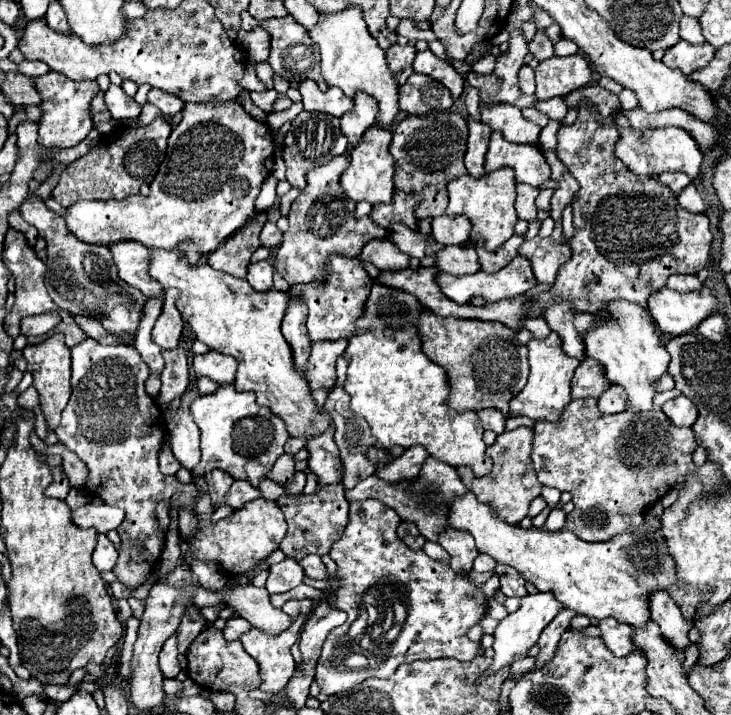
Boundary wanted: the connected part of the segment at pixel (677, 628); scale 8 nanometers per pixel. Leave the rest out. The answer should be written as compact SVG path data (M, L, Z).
M654 590L648 596L648 604L650 604L650 616L664 632L664 638L668 638L670 644L676 644L676 648L684 650L690 644L688 630L692 626L682 618L676 602L668 596L666 590Z

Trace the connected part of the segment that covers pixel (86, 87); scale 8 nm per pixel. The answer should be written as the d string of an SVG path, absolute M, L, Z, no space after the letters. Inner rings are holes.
M48 72L36 78L36 90L42 96L42 104L40 104L42 118L38 124L40 144L54 146L54 148L68 148L82 142L94 126L92 114L90 114L90 102L100 92L98 82L72 82L60 72Z

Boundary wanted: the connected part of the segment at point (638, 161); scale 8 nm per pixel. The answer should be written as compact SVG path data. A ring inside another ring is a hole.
M618 116L616 122L620 130L620 140L616 142L616 158L620 158L632 172L646 174L646 176L658 176L662 172L686 172L690 178L696 178L698 168L702 164L702 152L696 144L696 140L682 128L668 126L668 128L656 128L656 130L634 130L630 128L628 118Z

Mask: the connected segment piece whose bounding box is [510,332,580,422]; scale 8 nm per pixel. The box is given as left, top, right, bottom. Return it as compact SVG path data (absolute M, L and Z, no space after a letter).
M550 332L546 338L532 338L528 344L528 362L530 362L530 378L522 392L510 402L512 416L528 416L532 420L552 420L560 418L564 406L570 402L570 380L574 370L578 368L578 360L572 360L562 350L562 340L556 332Z

